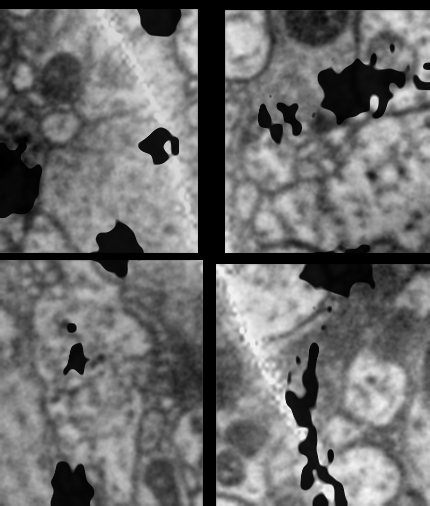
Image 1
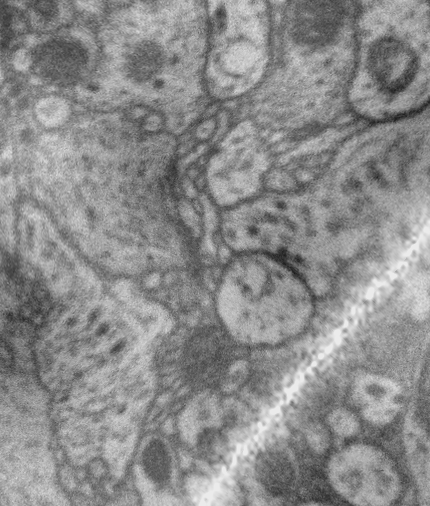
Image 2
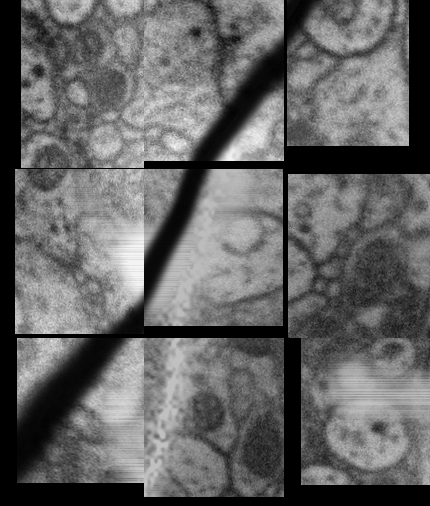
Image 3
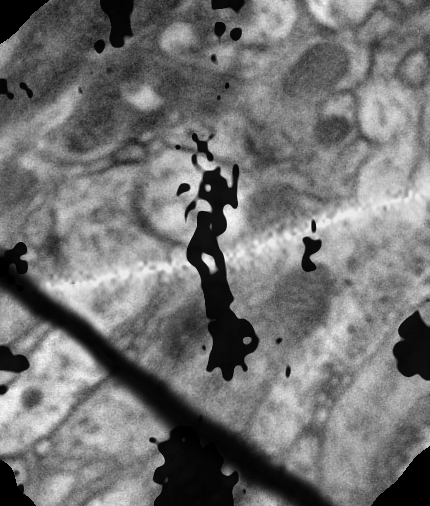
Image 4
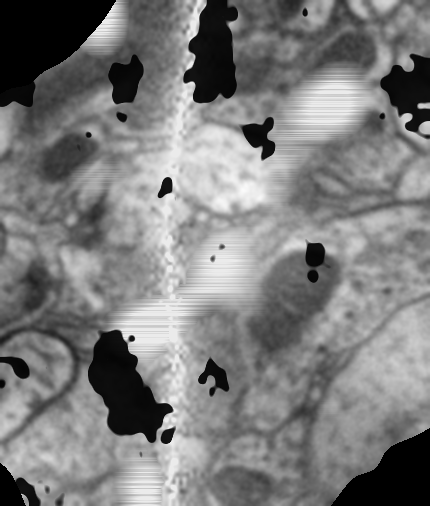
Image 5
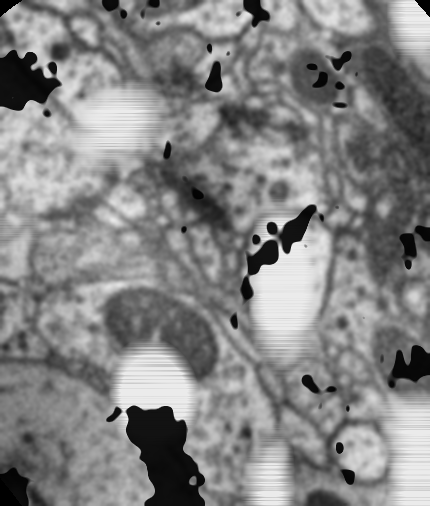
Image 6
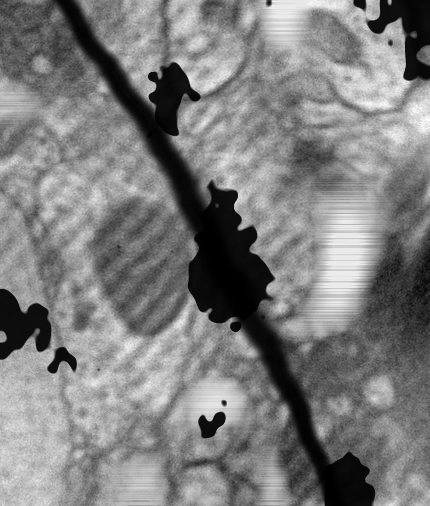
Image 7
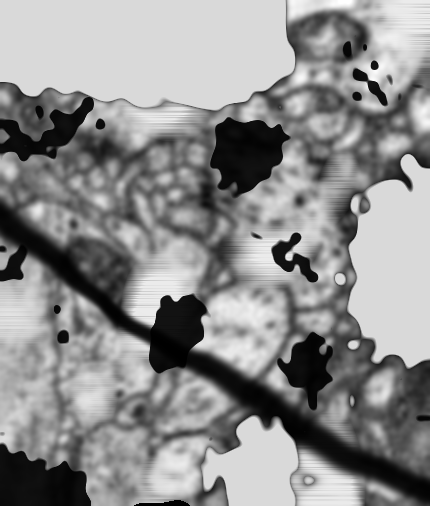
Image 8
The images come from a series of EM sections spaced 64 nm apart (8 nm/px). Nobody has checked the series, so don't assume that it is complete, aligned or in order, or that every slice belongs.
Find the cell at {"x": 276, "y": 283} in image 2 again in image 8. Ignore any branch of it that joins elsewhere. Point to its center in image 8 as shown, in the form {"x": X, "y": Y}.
{"x": 238, "y": 332}

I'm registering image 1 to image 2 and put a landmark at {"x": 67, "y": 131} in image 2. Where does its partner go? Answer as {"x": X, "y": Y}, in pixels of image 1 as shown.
{"x": 75, "y": 148}

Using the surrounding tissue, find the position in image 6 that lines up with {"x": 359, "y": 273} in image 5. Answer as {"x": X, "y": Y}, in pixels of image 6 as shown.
{"x": 199, "y": 394}

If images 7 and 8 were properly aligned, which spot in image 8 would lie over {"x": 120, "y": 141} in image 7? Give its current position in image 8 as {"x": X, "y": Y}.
{"x": 64, "y": 181}

